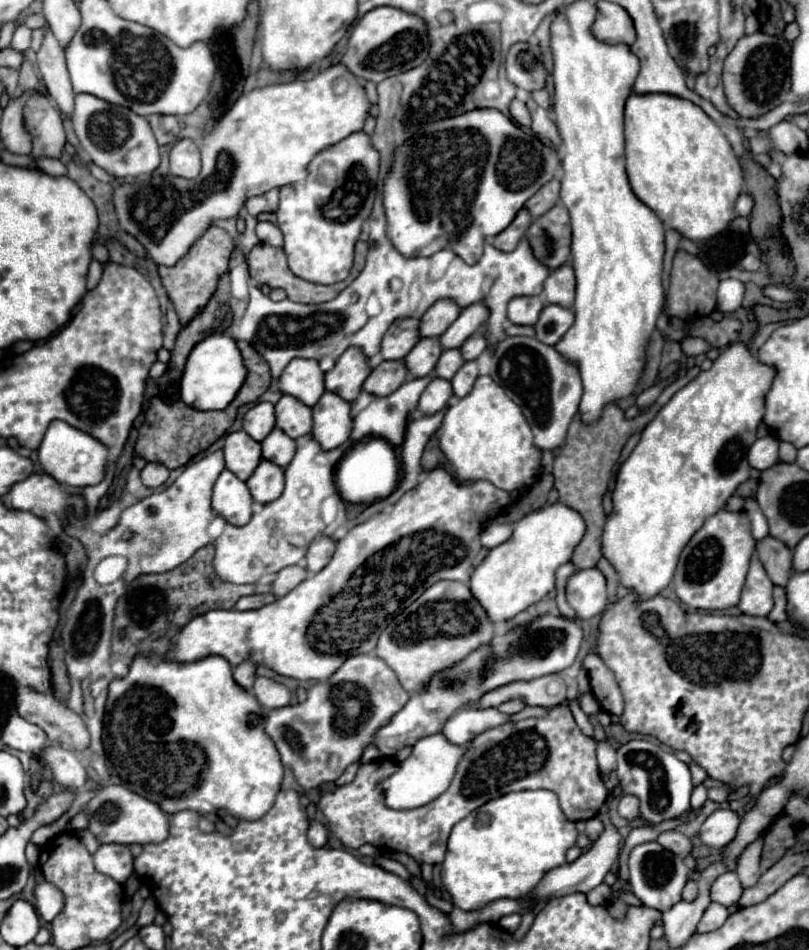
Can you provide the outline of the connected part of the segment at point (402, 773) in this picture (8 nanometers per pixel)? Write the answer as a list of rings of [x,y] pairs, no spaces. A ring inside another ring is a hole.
[[[427,735],[425,739],[419,739],[413,745],[413,753],[399,763],[399,769],[383,781],[383,793],[385,801],[393,809],[415,809],[421,807],[433,799],[437,799],[451,783],[457,763],[461,761],[461,755],[465,755],[467,747],[449,743],[445,735]]]

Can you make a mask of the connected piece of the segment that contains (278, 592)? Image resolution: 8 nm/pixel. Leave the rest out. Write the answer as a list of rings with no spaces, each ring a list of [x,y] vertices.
[[[291,565],[291,567],[285,567],[277,573],[277,579],[271,583],[271,593],[275,597],[285,597],[291,589],[295,589],[303,579],[307,577],[307,571],[305,567],[301,565]]]

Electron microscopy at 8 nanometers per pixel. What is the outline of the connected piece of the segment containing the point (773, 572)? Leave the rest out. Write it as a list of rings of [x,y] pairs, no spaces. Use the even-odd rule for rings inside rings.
[[[767,535],[765,539],[757,541],[757,553],[759,559],[769,575],[769,579],[775,585],[785,587],[793,569],[791,569],[791,549],[785,547],[785,543],[781,543],[779,539],[773,539],[771,535]]]

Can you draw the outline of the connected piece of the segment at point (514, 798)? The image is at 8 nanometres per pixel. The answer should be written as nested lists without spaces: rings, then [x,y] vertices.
[[[515,791],[501,795],[459,823],[453,825],[449,841],[447,841],[447,855],[441,863],[441,877],[443,885],[449,891],[453,905],[463,911],[481,909],[483,905],[497,901],[497,899],[521,899],[535,889],[535,885],[543,879],[543,875],[555,867],[565,865],[565,851],[577,843],[577,829],[575,823],[565,819],[557,795],[553,791]]]

